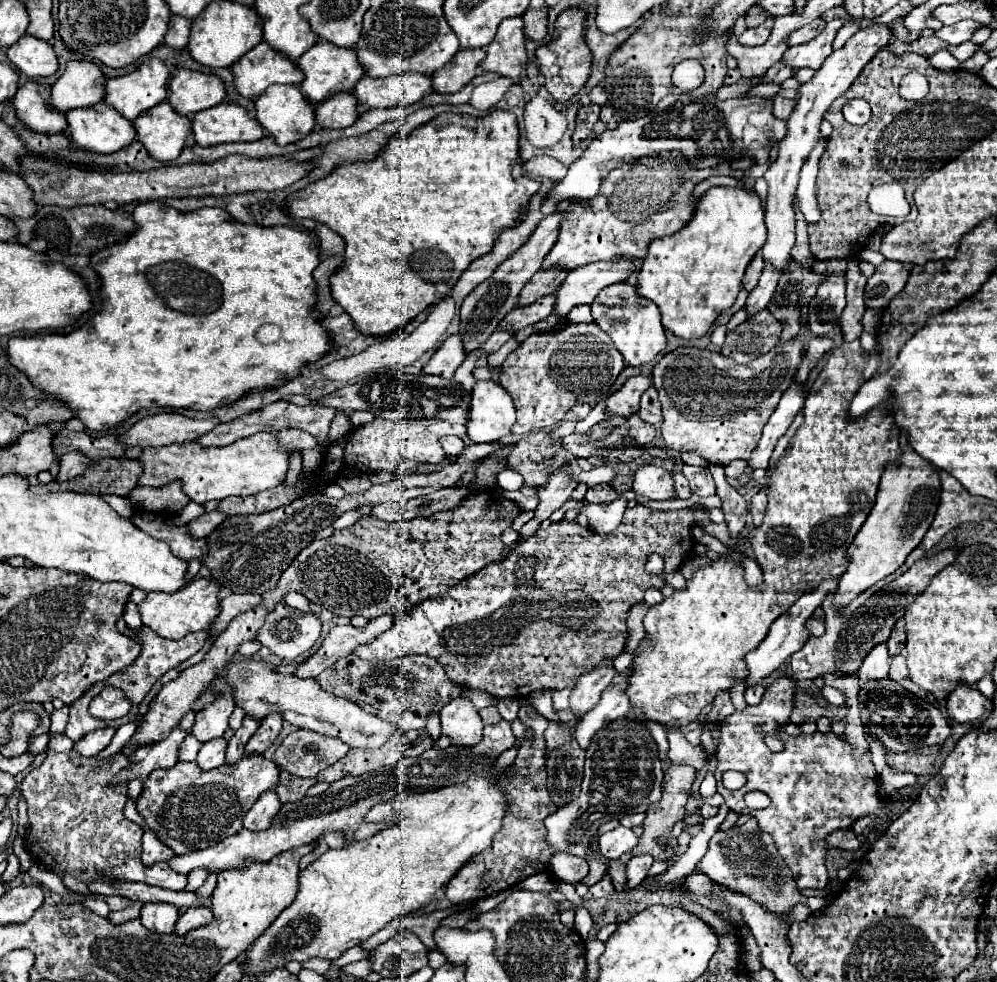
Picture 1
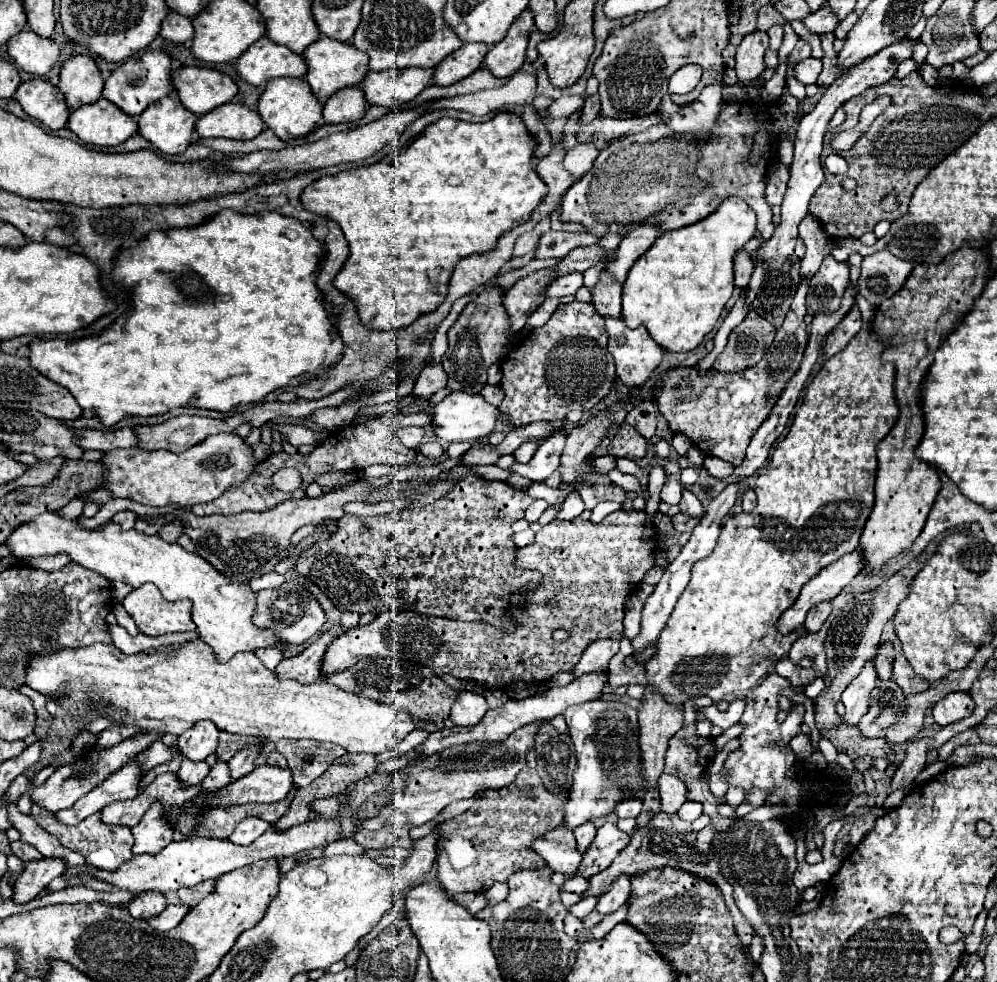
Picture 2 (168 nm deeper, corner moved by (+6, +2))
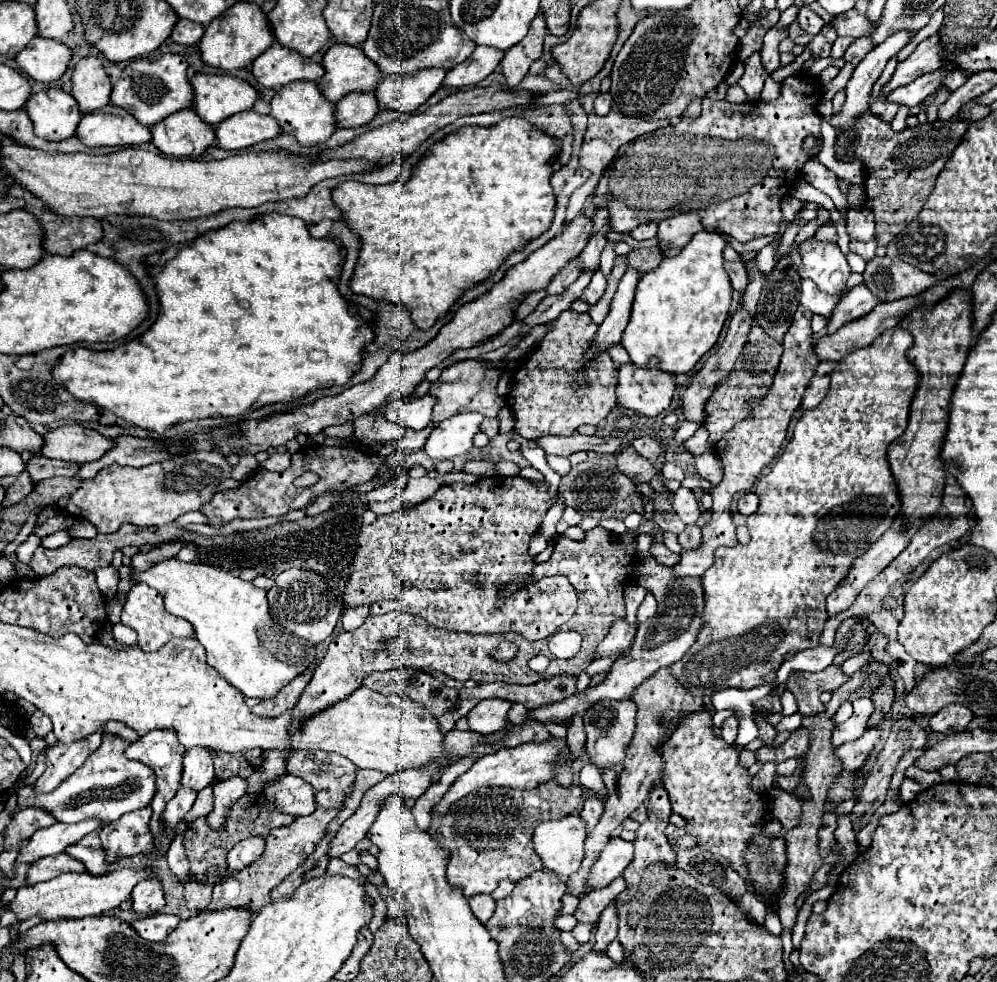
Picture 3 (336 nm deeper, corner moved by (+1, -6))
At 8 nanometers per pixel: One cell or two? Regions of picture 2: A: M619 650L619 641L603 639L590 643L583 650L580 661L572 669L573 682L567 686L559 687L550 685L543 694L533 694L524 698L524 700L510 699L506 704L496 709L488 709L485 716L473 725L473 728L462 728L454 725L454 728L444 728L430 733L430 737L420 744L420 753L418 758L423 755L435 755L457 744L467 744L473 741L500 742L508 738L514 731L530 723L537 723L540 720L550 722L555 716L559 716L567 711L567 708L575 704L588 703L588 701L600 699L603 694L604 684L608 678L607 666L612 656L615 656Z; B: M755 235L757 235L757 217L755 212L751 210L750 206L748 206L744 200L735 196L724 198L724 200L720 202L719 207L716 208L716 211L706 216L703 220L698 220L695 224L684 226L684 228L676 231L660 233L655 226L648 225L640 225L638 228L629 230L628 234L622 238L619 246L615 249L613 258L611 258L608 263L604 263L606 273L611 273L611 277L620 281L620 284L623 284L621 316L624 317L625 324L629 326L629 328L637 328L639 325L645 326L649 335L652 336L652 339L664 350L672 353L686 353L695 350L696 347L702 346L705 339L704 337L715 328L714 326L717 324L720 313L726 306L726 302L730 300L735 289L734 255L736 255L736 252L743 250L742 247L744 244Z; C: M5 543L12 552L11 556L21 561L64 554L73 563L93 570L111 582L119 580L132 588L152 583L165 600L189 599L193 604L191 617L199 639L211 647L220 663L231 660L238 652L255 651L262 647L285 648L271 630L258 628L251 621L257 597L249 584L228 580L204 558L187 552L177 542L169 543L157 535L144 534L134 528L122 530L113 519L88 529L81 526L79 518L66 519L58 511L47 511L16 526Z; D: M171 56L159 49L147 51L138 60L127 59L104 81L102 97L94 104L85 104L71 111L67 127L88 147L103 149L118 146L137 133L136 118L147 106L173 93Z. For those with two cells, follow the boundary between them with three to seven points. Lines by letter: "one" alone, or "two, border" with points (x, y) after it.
A: two, border (606, 669), (580, 675), (574, 680)
B: two, border (661, 233), (631, 265), (623, 283)
C: one
D: two, border (102, 97), (105, 97), (135, 118)

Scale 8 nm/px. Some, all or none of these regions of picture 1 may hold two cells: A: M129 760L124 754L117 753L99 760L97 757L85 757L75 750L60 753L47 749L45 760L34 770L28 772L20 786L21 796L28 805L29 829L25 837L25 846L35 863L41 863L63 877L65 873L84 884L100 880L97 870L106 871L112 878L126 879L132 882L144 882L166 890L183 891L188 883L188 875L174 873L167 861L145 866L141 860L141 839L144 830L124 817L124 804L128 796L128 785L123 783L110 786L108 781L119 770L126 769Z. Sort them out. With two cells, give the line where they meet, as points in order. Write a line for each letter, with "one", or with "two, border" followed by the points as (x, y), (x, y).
A: one

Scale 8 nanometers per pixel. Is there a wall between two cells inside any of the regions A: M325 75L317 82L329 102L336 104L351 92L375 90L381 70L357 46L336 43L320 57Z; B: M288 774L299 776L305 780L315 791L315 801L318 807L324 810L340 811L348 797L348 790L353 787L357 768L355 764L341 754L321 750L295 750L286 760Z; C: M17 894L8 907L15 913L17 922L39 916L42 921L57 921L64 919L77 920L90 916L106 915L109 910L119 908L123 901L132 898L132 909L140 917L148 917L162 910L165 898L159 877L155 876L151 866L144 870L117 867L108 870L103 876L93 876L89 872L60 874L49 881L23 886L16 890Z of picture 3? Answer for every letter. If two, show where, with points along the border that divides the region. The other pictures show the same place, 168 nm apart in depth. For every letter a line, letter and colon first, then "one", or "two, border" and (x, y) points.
A: one
B: one
C: two, border (154, 876), (138, 882), (132, 888), (130, 896)

